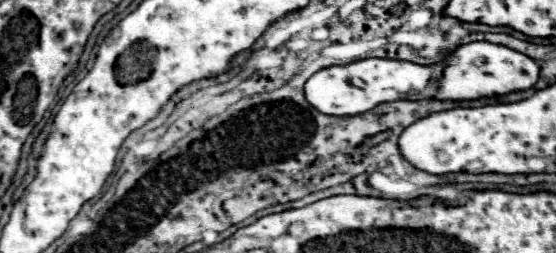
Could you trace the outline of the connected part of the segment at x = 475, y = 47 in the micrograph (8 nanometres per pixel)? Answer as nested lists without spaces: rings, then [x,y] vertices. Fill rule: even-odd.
[[[472,42],[456,48],[442,62],[418,66],[402,60],[368,58],[344,66],[330,66],[308,78],[304,94],[310,106],[330,116],[358,116],[382,102],[396,100],[480,100],[528,90],[538,80],[538,64],[522,52],[490,42]]]

